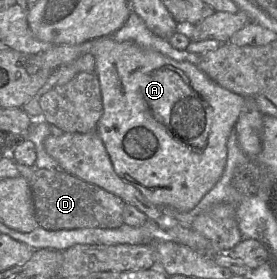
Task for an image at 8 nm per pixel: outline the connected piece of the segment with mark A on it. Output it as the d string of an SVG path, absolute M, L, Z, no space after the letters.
M113 35L76 45L55 45L45 52L35 54L32 64L37 65L39 70L55 70L75 62L85 54L92 54L95 58L95 73L103 102L103 114L97 132L115 172L161 209L172 208L179 212L192 210L223 174L227 159L227 139L246 98L219 86L191 62L176 61L132 41L117 42Z

